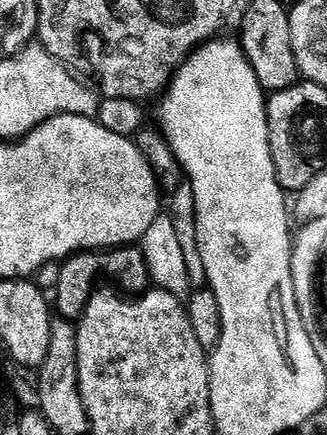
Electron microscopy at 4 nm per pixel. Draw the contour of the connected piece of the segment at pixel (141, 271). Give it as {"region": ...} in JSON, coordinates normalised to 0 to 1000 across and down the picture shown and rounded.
{"region":[[[349,566],[339,575],[263,575],[254,584],[226,584],[183,605],[190,634],[165,669],[165,713],[187,733],[232,736],[257,720],[263,699],[281,687],[300,651],[294,639],[333,639],[382,678],[425,680],[468,655],[459,621],[450,616],[446,589],[431,568]]]}

